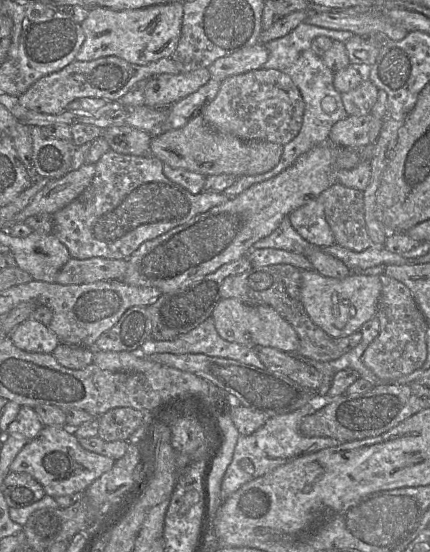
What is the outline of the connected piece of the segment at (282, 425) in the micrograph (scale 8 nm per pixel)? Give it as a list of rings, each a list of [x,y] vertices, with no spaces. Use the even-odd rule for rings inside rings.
[[[310,404],[282,415],[270,417],[266,423],[250,435],[240,435],[236,443],[231,463],[221,483],[223,500],[236,492],[244,484],[261,477],[273,469],[282,466],[300,456],[315,453],[319,450],[341,444],[331,437],[307,437],[300,432],[300,424],[304,417],[316,412]]]

